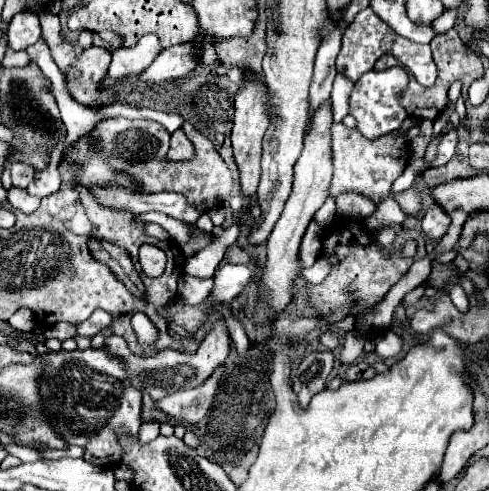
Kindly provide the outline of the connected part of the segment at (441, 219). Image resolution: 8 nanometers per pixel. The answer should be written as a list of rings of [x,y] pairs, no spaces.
[[[433,201],[423,217],[423,233],[431,239],[441,239],[449,225],[451,217],[447,217],[447,213],[443,213],[443,207],[437,201]]]

